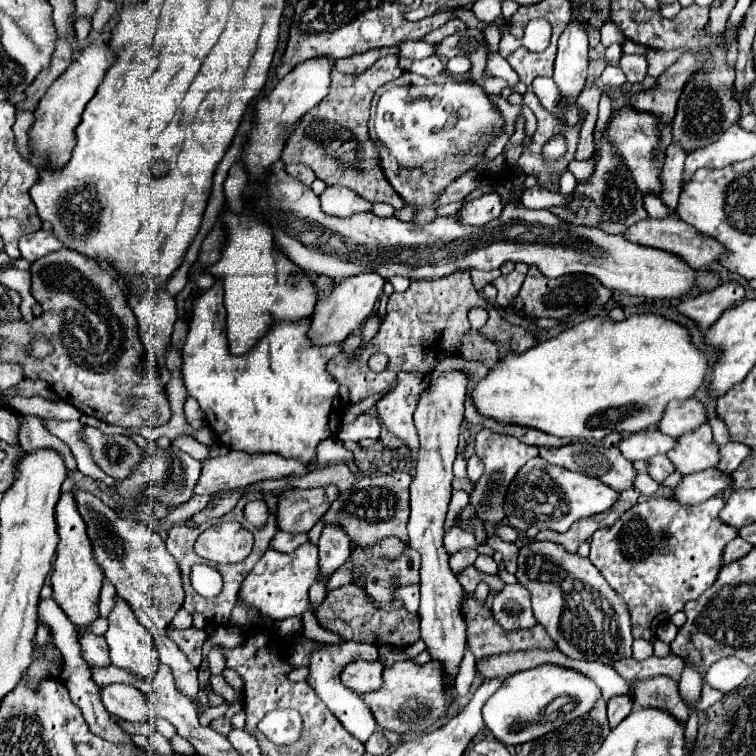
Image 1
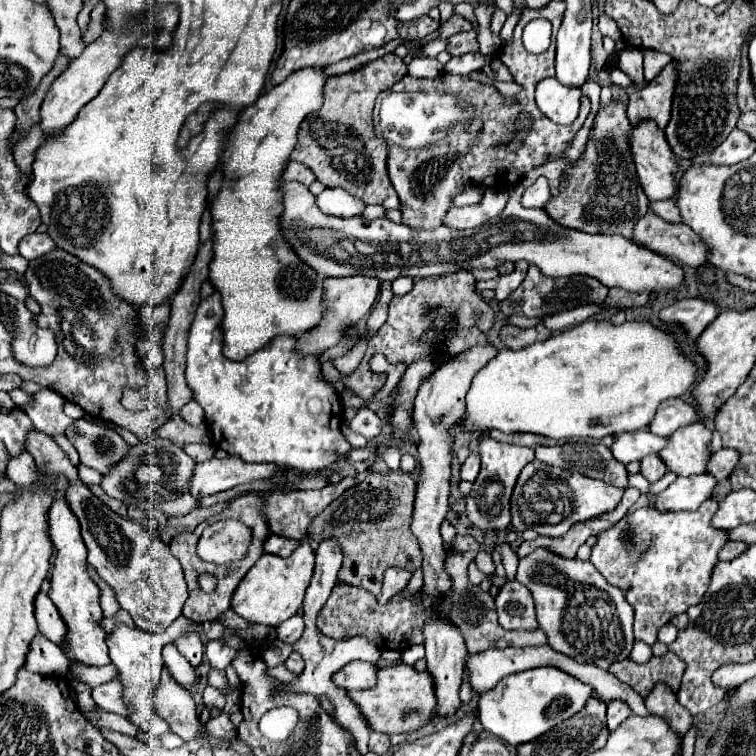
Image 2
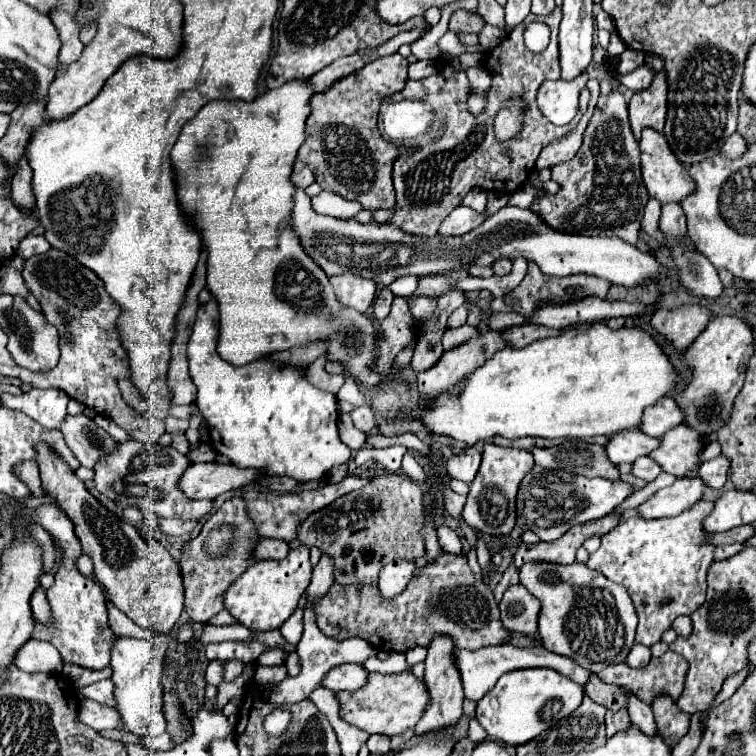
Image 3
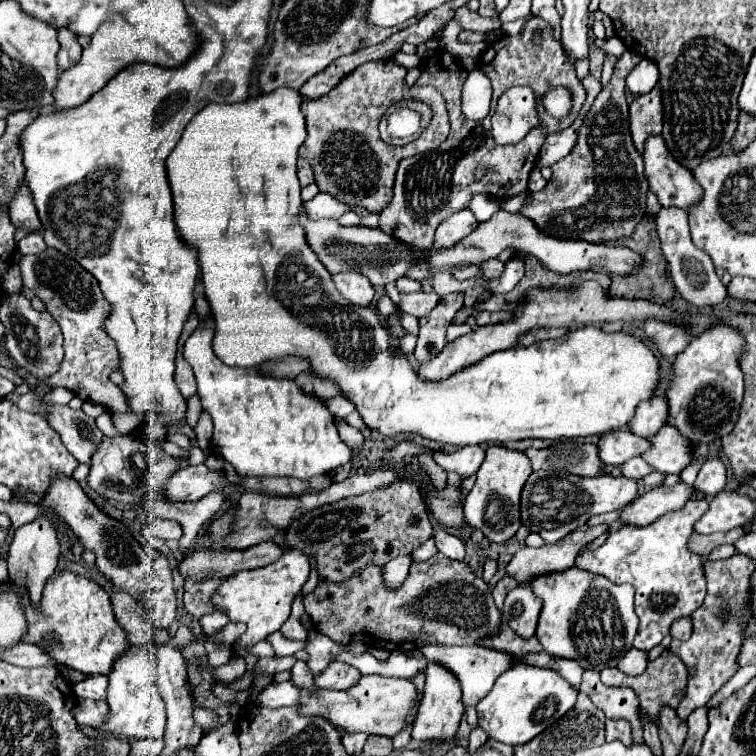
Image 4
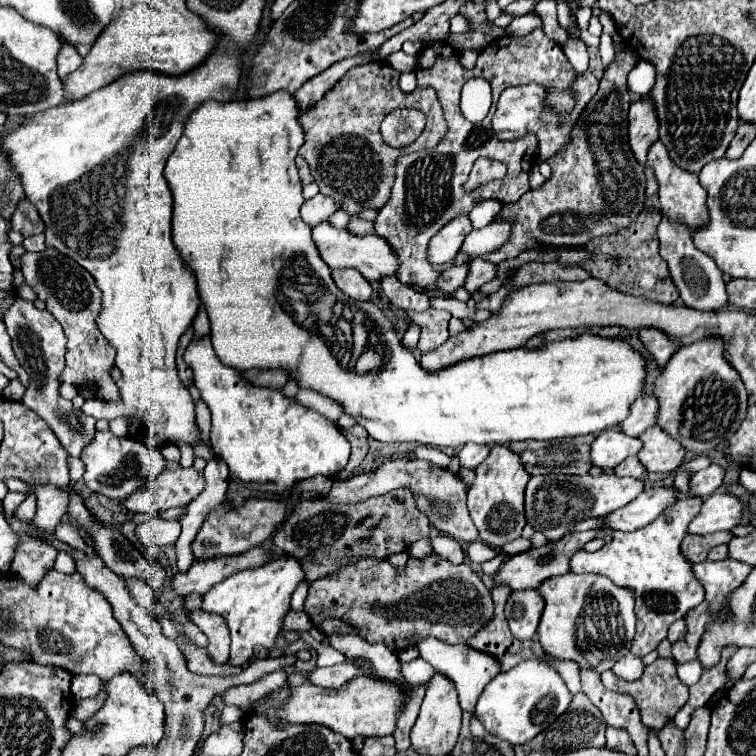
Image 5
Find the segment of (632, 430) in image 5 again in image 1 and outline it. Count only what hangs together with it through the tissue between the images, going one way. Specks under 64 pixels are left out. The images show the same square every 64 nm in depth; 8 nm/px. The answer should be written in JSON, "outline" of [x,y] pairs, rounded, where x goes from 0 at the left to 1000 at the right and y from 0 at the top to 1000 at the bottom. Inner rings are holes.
{"outline":[[[905,529],[884,534],[870,566],[884,577],[902,577],[905,571],[915,571],[937,556],[934,537],[926,529]]]}

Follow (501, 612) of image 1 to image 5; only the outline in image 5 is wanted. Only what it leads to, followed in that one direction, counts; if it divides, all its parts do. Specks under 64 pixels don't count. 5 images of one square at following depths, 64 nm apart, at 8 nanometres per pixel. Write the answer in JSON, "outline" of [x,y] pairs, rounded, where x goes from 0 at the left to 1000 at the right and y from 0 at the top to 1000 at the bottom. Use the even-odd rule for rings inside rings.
{"outline":[[[677,783],[669,796],[669,820],[685,847],[704,847],[714,823],[720,791],[712,783]]]}

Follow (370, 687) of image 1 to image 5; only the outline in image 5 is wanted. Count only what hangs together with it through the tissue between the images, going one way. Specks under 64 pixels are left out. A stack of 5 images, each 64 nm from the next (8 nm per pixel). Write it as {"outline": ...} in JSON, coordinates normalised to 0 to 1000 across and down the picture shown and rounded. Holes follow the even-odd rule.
{"outline":[[[442,878],[434,884],[418,884],[410,892],[410,902],[415,907],[426,907],[426,910],[452,910],[455,905],[460,905],[460,899],[471,897],[476,892],[476,886],[468,878]]]}

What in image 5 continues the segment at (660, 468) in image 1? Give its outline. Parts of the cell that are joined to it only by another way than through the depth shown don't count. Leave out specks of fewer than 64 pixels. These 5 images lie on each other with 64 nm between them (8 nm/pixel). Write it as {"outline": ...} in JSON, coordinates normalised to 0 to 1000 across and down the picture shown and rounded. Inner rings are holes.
{"outline":[[[833,603],[831,608],[825,608],[823,614],[815,616],[815,630],[836,630],[836,632],[852,632],[854,619],[847,614],[847,608],[841,608],[841,603]]]}

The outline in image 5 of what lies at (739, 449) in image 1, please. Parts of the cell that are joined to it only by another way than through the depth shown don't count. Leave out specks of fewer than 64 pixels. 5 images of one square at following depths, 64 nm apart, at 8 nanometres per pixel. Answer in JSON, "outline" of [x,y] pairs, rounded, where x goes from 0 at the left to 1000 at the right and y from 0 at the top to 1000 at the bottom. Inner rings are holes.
{"outline":[[[939,614],[937,619],[921,624],[913,635],[913,651],[918,656],[942,656],[958,638],[958,619],[952,614]]]}

